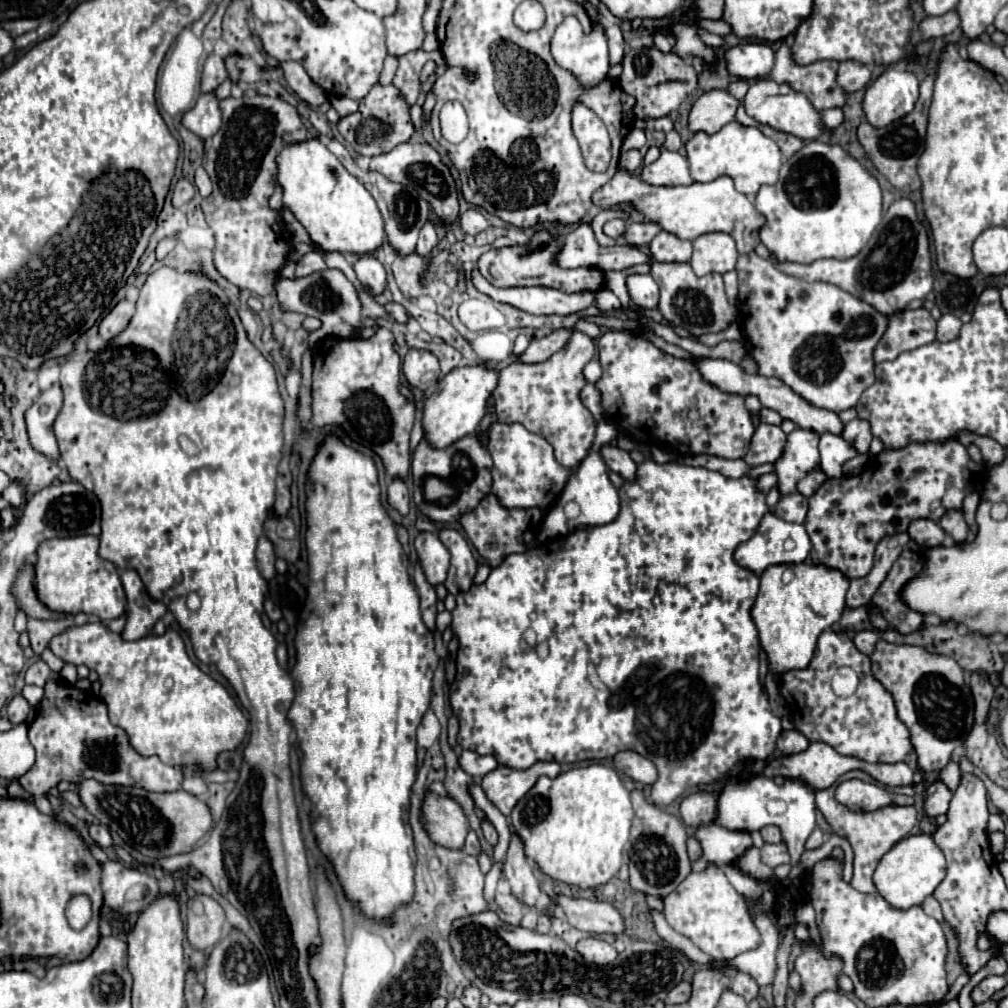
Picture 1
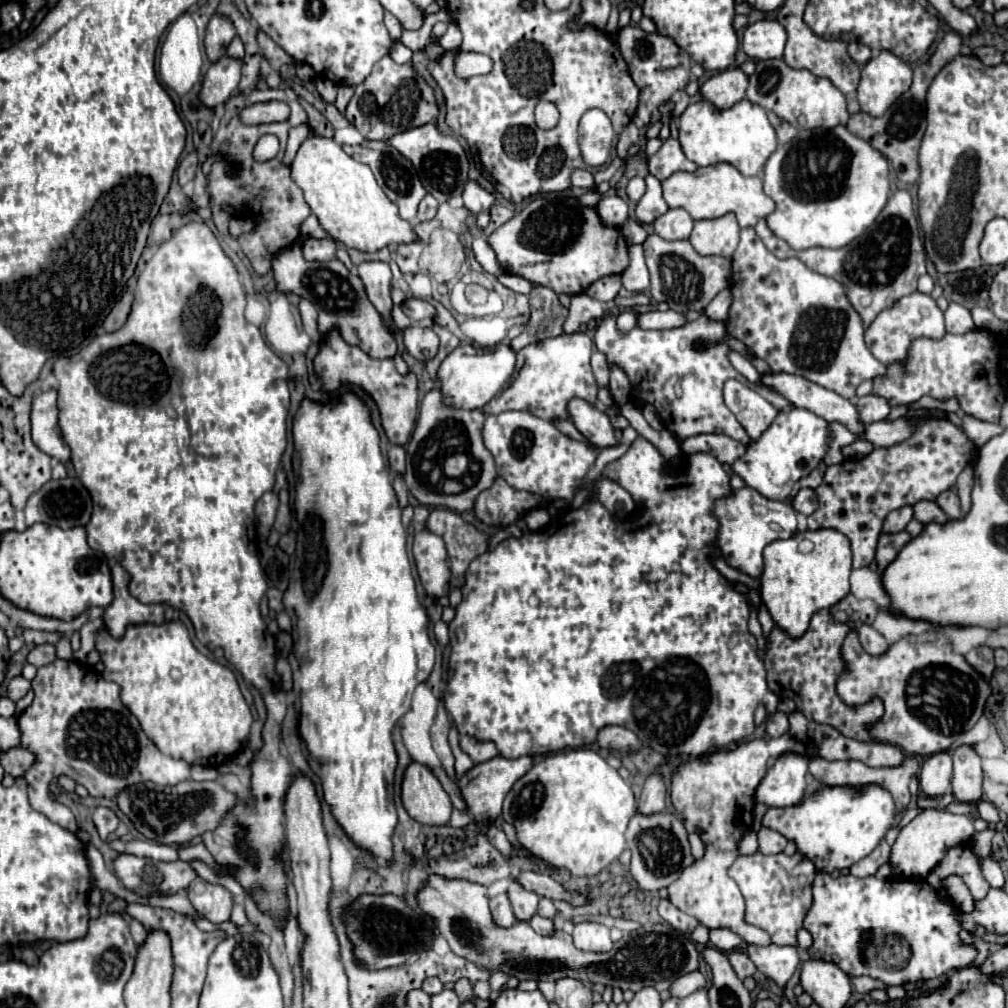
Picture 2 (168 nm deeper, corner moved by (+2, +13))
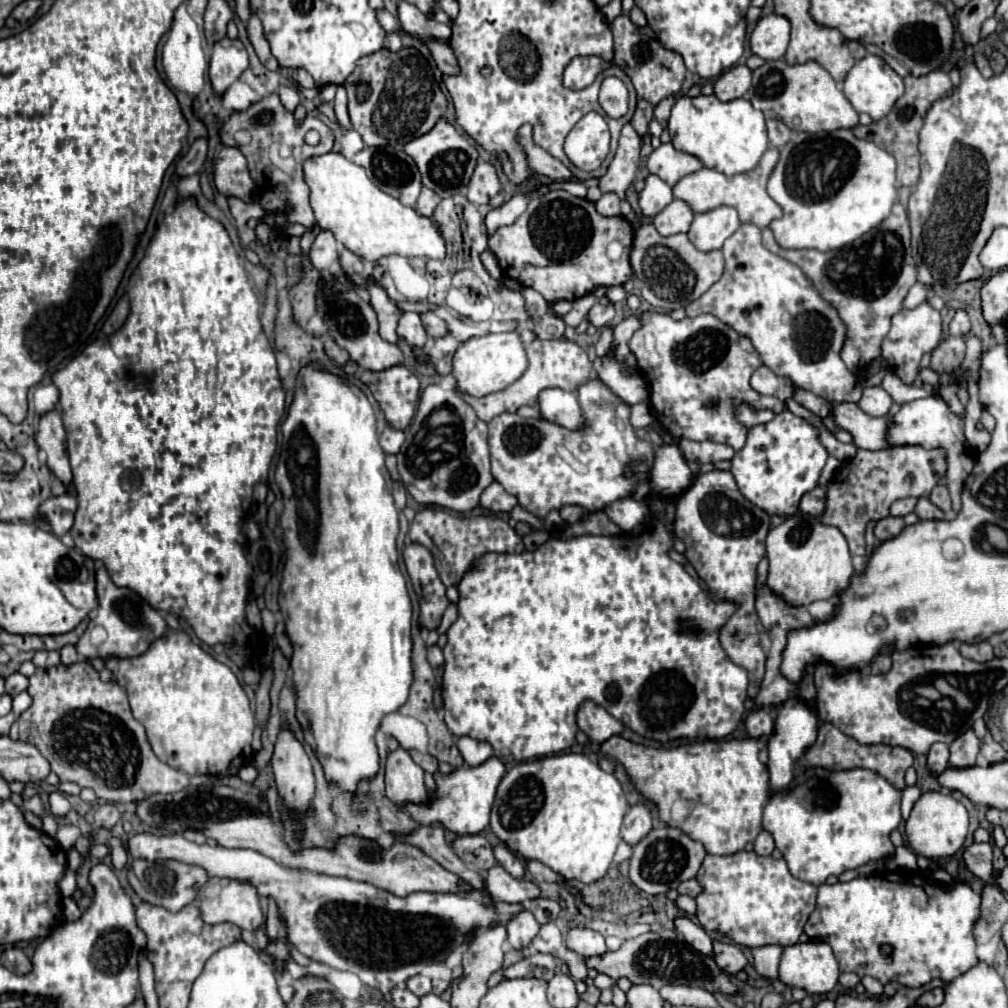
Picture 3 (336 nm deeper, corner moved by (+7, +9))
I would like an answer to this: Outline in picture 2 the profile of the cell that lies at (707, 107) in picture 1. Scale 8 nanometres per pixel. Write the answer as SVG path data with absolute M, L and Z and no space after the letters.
M729 67L711 79L707 79L699 93L705 101L709 101L715 109L729 109L737 101L745 97L747 91L747 75L739 67Z

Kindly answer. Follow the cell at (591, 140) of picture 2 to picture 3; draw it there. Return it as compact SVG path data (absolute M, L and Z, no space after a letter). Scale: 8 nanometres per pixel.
M590 111L566 135L564 153L578 169L594 171L606 159L608 145L610 145L610 131L606 119L600 113Z

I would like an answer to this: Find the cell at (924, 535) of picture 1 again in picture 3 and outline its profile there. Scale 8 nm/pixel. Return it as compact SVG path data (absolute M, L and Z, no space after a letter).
M920 497L920 499L918 499L916 515L918 515L920 519L944 519L944 513L942 513L934 503L930 503L928 497Z

